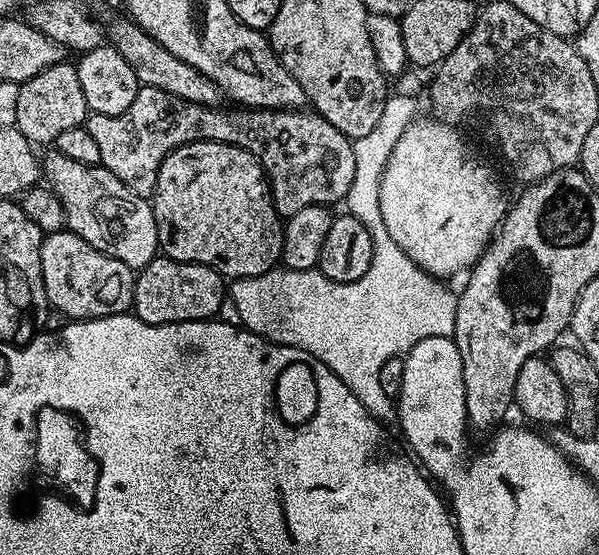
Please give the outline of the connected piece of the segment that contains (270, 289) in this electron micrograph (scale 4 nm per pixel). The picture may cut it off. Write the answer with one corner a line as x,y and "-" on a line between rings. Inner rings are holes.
398,93
388,94
385,101
385,109
381,109
381,121
377,121
377,126
371,132
365,133
365,137
354,140
353,150
355,152
355,168
353,169
353,185
349,185
349,193
345,200
346,210
350,214
356,215
360,221
365,225
365,229
369,229
369,237
373,241
373,261
369,265
369,269
365,273
365,277
361,277
357,281
349,281
348,283
338,283
329,277
322,275
319,270
312,269
310,271
289,271
286,269
276,269
273,271
266,271
264,275
257,277
245,277
244,279
234,280
229,287
229,303
235,306
234,318
238,320
242,326
246,327
248,331
252,331
254,335
261,335
264,339
280,343
286,347
296,347
305,353
309,353
313,357
317,357
317,361
321,361
321,365
325,365
330,371
338,377
339,380
349,389
349,393
353,393
353,397
357,397
357,401
361,401
361,405
365,405
365,409
372,417
379,420
384,425
391,425
397,419
397,407
393,402
393,396
385,393
385,389
381,389
381,369
385,365
385,361
390,359
398,359
406,356
407,352
413,349
413,345
417,345
417,341
425,341
425,337
445,337
452,338
455,333
455,326
457,325
457,301
458,294
453,290
450,291
446,287
446,282
440,281
436,276
430,275
428,271
422,271
418,265
409,257
409,253
405,253
405,249
401,249
401,245
397,245
397,241
393,241
393,237
389,235
389,229
385,227
385,221
381,215
381,177
385,173
385,165
389,165
389,157
393,153
393,149
397,149
397,141
401,141
401,133
405,133
405,129
409,129
409,125
414,123
417,118
415,112
415,105
417,105
416,97
405,97

